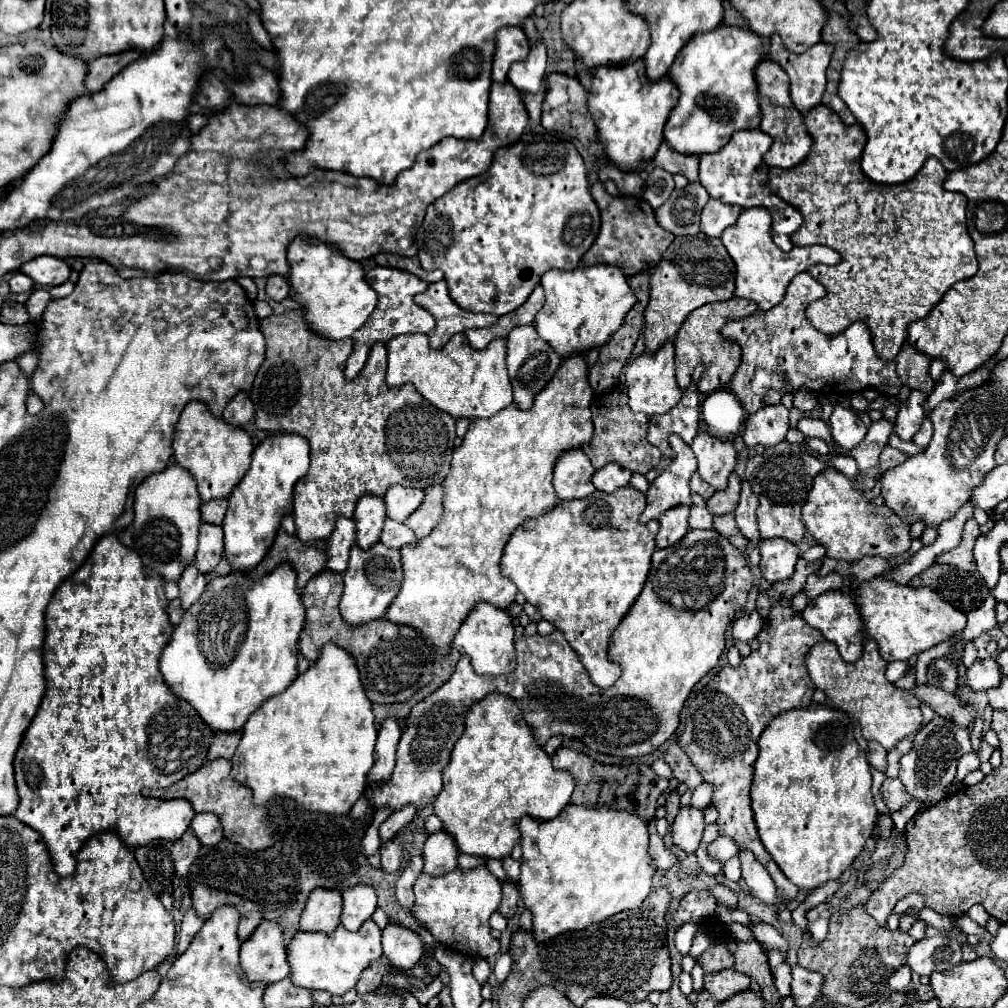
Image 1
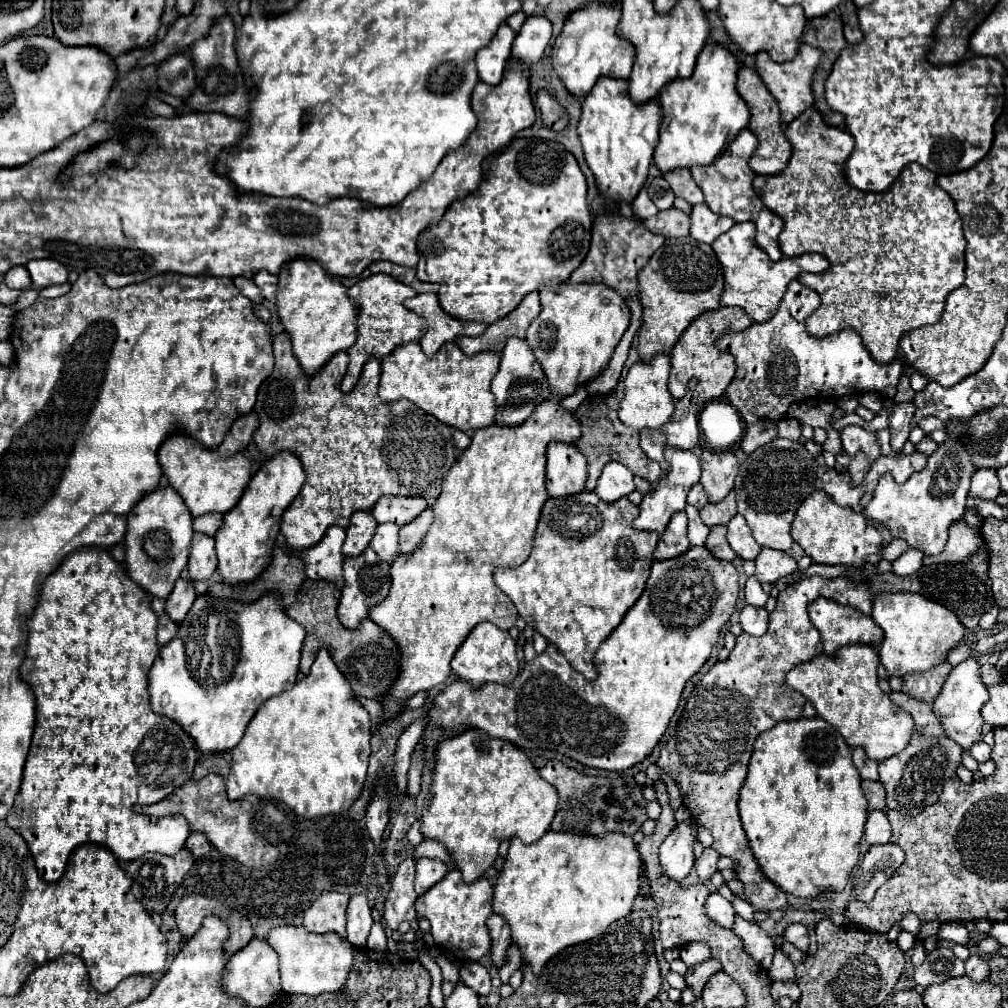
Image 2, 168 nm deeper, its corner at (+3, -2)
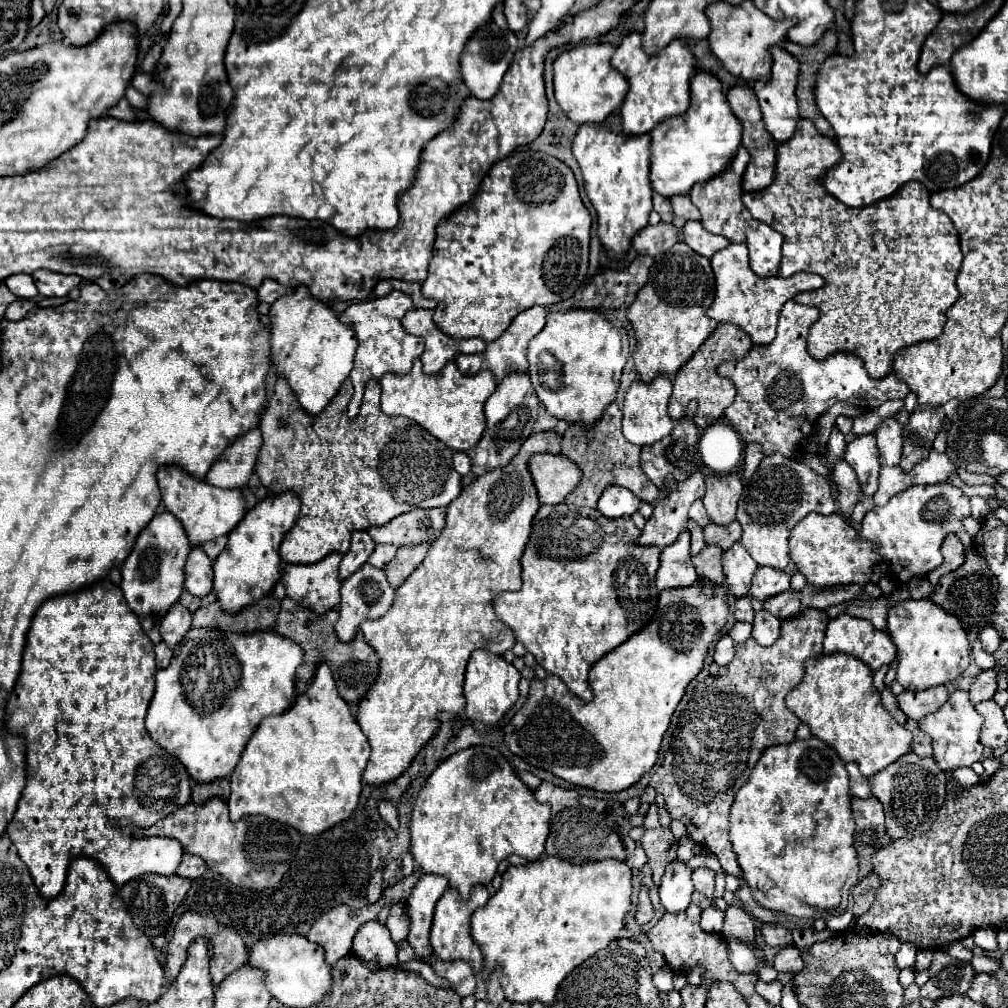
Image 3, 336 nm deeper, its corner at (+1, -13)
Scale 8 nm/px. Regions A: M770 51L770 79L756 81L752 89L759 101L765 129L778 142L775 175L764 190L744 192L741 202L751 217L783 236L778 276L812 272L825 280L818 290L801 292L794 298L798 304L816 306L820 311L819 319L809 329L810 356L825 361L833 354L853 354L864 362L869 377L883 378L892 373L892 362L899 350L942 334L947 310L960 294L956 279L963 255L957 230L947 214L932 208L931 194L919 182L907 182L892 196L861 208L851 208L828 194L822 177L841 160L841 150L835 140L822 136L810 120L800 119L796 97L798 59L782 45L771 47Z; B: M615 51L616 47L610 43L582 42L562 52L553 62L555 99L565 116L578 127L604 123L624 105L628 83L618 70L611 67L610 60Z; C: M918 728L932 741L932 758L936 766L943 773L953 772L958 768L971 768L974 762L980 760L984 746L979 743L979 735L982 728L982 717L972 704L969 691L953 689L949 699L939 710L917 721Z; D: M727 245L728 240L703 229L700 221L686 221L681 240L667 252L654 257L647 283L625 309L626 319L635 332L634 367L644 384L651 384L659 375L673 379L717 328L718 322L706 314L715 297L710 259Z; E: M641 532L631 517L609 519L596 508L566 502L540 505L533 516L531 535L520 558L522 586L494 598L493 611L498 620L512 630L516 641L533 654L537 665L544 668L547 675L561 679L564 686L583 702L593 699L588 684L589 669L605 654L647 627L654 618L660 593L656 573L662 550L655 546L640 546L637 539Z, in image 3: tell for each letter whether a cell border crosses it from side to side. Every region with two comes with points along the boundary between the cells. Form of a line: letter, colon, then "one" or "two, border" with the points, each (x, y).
A: two, border (800, 119), (791, 136), (785, 141), (778, 143)
B: one
C: one
D: two, border (681, 240), (700, 255), (710, 258)
E: one

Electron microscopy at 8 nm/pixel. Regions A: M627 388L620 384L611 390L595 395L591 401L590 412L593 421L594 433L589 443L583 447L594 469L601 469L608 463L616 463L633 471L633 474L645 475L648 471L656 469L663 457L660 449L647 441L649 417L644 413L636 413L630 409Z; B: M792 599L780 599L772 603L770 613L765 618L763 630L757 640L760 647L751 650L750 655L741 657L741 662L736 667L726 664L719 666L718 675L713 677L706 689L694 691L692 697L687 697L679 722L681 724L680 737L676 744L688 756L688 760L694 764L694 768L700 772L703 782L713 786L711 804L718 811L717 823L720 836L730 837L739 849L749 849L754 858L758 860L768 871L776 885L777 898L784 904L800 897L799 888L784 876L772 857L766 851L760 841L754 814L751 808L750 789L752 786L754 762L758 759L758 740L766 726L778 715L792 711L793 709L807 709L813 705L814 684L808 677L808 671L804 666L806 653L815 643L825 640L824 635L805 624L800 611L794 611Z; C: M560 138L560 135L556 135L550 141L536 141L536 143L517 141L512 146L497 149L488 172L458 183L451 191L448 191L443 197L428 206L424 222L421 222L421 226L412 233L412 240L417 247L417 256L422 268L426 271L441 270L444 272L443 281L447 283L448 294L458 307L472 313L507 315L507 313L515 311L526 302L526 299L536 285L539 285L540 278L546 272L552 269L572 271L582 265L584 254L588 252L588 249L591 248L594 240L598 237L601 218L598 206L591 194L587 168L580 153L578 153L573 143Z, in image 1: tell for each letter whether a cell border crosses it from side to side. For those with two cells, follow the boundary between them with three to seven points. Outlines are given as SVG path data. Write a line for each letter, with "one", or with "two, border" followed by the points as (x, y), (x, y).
A: one
B: one
C: one

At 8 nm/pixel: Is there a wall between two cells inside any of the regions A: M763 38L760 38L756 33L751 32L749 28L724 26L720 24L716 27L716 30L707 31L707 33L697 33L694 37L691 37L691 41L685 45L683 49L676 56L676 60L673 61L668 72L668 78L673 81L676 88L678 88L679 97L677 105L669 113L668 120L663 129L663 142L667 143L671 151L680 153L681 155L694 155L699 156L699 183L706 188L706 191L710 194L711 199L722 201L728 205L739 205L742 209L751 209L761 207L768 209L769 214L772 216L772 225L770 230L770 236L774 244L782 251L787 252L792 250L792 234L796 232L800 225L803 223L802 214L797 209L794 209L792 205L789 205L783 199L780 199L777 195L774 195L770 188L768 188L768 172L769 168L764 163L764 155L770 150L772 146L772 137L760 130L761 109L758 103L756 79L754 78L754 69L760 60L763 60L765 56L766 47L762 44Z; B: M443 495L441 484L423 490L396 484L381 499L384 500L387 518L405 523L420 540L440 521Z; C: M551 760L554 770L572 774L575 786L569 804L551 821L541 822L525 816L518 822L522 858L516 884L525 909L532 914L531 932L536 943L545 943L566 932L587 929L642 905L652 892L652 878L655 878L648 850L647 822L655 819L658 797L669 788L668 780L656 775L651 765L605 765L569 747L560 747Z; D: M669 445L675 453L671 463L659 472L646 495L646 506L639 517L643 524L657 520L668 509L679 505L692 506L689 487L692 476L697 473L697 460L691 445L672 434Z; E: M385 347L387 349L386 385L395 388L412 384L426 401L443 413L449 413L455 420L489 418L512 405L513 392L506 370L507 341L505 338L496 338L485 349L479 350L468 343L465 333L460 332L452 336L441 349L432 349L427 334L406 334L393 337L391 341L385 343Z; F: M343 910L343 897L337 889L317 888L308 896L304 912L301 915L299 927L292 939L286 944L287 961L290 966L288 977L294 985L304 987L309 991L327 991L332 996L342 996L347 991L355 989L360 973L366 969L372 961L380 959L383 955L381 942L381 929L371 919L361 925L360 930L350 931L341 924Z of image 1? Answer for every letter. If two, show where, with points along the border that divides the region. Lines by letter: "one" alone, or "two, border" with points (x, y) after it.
A: two, border (758, 128), (736, 130), (722, 148), (716, 152), (708, 152), (699, 156)
B: two, border (423, 490), (424, 494), (419, 506), (402, 521)
C: two, border (569, 804), (589, 807), (606, 805), (611, 808), (631, 812), (646, 822)
D: one
E: one
F: two, border (341, 924), (329, 933), (317, 930), (300, 930)

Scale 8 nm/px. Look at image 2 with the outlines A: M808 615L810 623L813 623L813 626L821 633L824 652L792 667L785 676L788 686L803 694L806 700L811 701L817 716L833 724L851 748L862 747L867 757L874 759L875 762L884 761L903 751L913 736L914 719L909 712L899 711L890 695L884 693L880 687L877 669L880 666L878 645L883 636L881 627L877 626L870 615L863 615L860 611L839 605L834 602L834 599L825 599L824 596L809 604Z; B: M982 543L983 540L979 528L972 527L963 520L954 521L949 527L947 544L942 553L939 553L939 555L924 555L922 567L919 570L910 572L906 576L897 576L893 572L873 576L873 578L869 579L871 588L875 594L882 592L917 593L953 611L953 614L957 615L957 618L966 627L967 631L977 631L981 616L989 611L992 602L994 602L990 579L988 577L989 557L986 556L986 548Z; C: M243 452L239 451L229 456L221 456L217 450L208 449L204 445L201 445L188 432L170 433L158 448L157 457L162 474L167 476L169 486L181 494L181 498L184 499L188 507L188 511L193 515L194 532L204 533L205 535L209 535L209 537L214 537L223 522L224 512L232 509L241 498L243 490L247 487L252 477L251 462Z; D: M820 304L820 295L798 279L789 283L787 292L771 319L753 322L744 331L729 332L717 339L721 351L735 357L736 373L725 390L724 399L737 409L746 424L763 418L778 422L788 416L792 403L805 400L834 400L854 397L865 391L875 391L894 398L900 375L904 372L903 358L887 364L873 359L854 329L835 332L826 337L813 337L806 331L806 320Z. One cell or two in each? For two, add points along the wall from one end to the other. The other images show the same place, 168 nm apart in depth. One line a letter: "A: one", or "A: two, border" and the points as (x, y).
A: two, border (877, 648), (872, 644), (852, 643), (843, 646), (834, 654), (824, 652)
B: two, border (981, 543), (976, 553), (967, 561), (922, 564)
C: two, border (222, 514), (220, 512), (205, 512), (193, 517)
D: one

